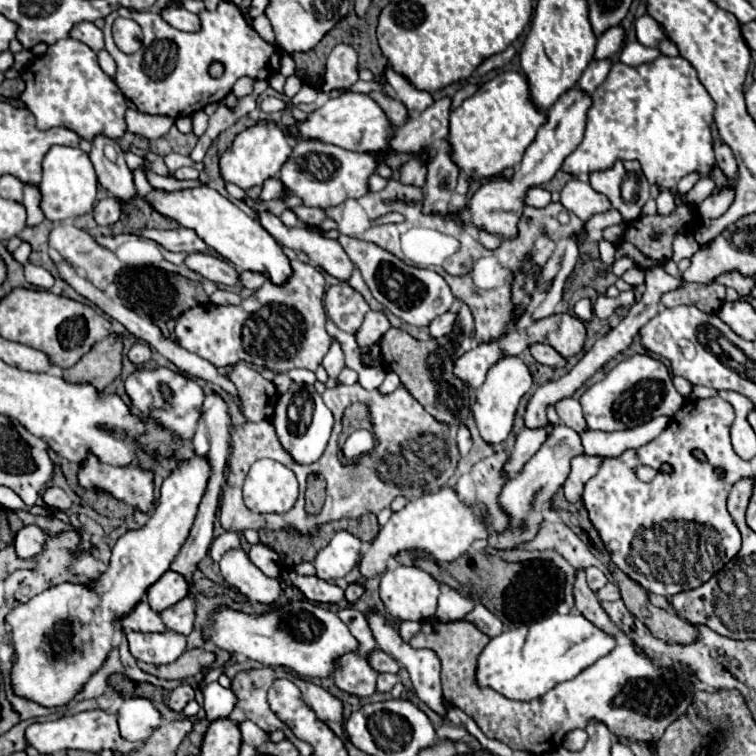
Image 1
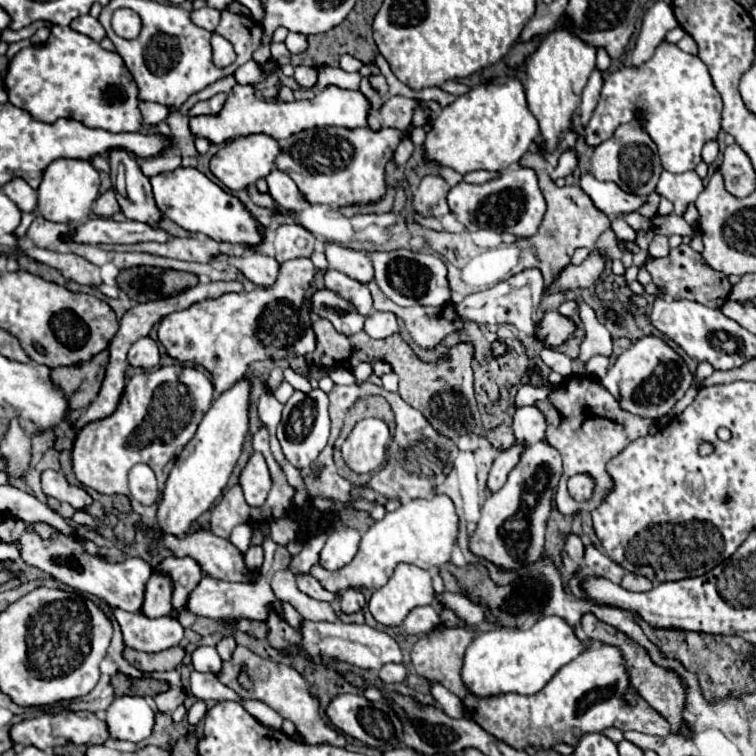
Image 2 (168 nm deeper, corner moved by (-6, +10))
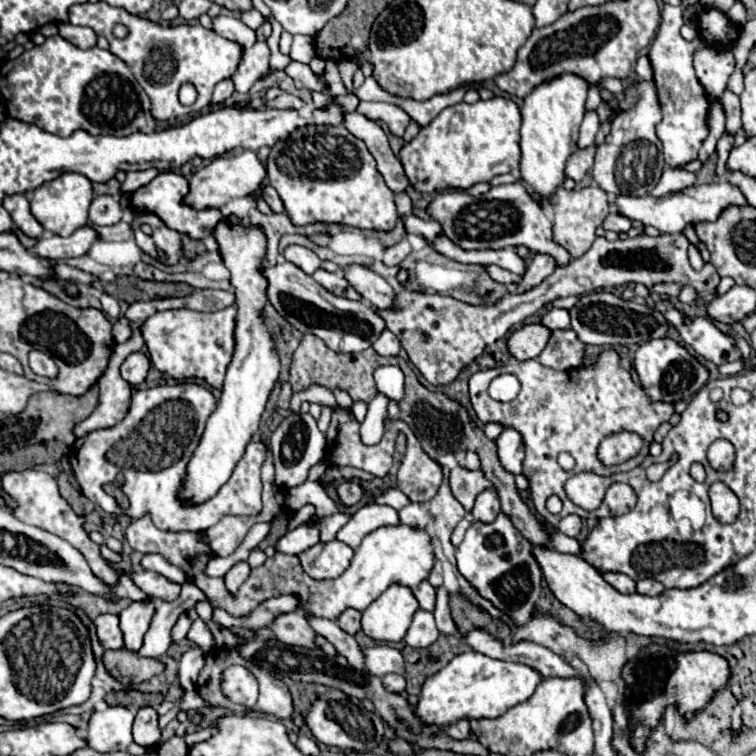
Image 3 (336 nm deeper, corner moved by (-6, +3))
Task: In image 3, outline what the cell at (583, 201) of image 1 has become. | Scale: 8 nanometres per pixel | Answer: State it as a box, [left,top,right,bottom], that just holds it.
[617,180,747,234]

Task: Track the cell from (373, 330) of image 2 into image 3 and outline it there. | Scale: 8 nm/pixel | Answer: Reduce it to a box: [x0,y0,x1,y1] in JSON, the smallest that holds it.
[373,332,401,356]

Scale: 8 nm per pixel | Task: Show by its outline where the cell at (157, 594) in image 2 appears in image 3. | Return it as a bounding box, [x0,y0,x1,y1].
[119,602,155,652]

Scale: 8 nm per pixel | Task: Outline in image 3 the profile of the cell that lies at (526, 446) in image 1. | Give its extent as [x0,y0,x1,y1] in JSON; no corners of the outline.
[471,488,501,524]

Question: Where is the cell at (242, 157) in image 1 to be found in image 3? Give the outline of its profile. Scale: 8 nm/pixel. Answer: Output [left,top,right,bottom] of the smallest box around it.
[183,150,267,210]

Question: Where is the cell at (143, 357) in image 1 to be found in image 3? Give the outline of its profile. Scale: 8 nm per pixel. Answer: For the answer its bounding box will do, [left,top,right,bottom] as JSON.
[121,352,149,386]

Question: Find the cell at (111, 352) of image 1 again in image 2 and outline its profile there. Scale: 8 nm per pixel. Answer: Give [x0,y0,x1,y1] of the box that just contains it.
[51,349,109,409]

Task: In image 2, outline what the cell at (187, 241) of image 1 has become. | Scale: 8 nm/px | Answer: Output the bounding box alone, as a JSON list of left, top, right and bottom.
[71,219,171,243]

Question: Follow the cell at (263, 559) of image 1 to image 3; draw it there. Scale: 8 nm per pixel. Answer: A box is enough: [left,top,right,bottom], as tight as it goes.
[225,562,251,594]

